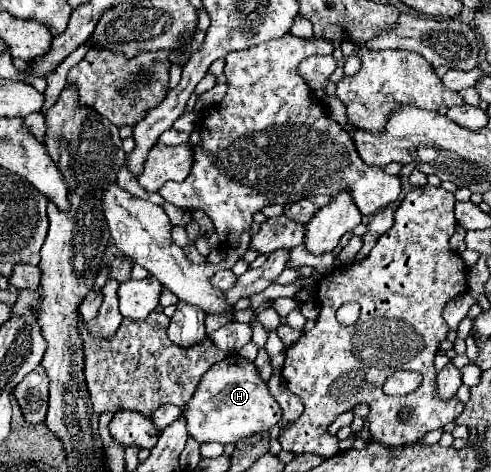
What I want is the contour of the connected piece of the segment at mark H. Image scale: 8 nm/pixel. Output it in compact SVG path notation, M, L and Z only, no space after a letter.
M227 355L221 363L215 363L215 367L203 375L195 395L183 407L183 413L187 419L189 437L193 437L197 443L217 441L223 445L269 431L283 417L283 409L269 393L267 383L261 379L253 361L247 361L241 355Z

